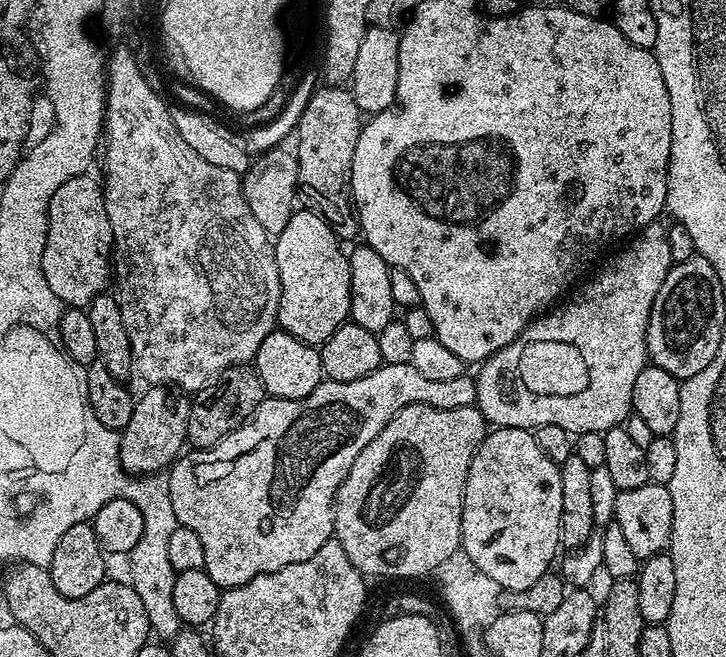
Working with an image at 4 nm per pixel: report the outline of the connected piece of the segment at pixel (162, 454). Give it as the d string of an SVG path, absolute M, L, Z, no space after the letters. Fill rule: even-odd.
M152 386L144 391L148 392L138 396L130 422L119 433L123 467L138 477L163 473L185 451L188 439L189 401L175 400L164 386Z

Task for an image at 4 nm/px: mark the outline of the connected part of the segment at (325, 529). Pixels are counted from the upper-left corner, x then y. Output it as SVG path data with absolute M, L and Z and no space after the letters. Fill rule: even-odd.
M384 364L354 382L334 382L325 379L313 392L301 400L265 398L245 424L241 424L233 432L226 434L226 438L222 438L214 447L189 451L171 465L167 478L171 503L174 506L174 513L177 514L177 525L194 530L194 534L198 534L199 540L202 541L203 569L210 574L210 578L214 578L214 582L221 590L242 586L246 582L250 582L250 578L258 578L258 574L270 574L274 570L282 570L282 566L290 566L294 562L306 562L306 558L318 554L318 549L325 542L333 539L332 523L334 522L336 491L338 486L342 486L350 466L354 466L354 458L358 458L358 454L362 454L362 450L366 450L366 446L370 446L372 439L384 429L386 422L390 422L390 418L394 418L394 414L398 414L398 410L411 404L429 404L435 408L450 410L451 408L471 408L475 403L476 381L471 375L465 374L458 378L450 378L450 382L437 382L426 378L423 374L418 374L418 370L414 370L412 364Z

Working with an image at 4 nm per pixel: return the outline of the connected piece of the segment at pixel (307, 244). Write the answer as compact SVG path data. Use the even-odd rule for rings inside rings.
M296 210L282 232L274 238L276 249L276 265L280 279L280 305L276 319L283 331L289 332L307 344L317 346L324 343L334 330L338 330L349 319L350 310L350 266L348 265L348 252L342 247L342 241L330 230L330 226L317 212L311 210Z

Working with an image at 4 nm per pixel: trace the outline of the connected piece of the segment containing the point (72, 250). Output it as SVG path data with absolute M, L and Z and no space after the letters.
M92 174L75 176L50 198L48 207L48 233L42 254L42 274L50 290L68 308L87 309L88 305L105 291L110 284L112 263L112 231L110 218L106 218L104 189L101 181Z

